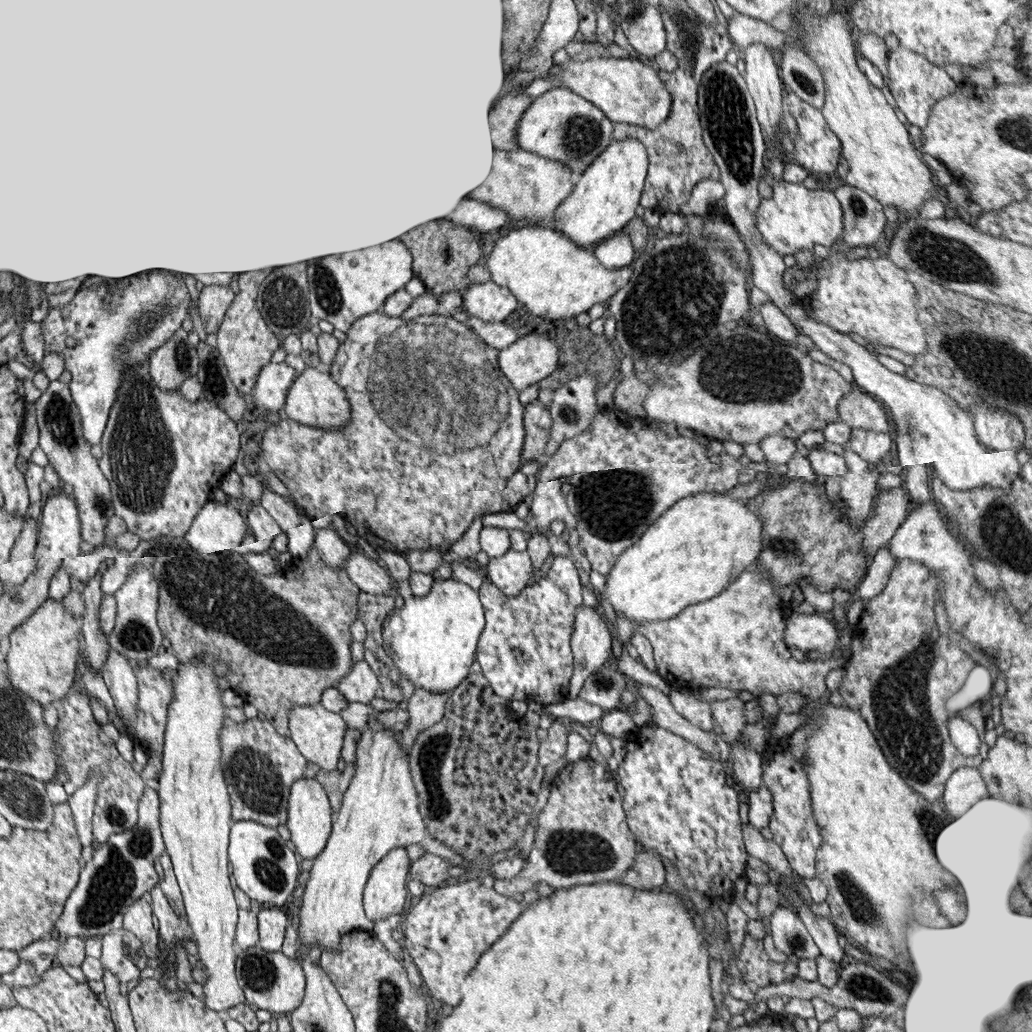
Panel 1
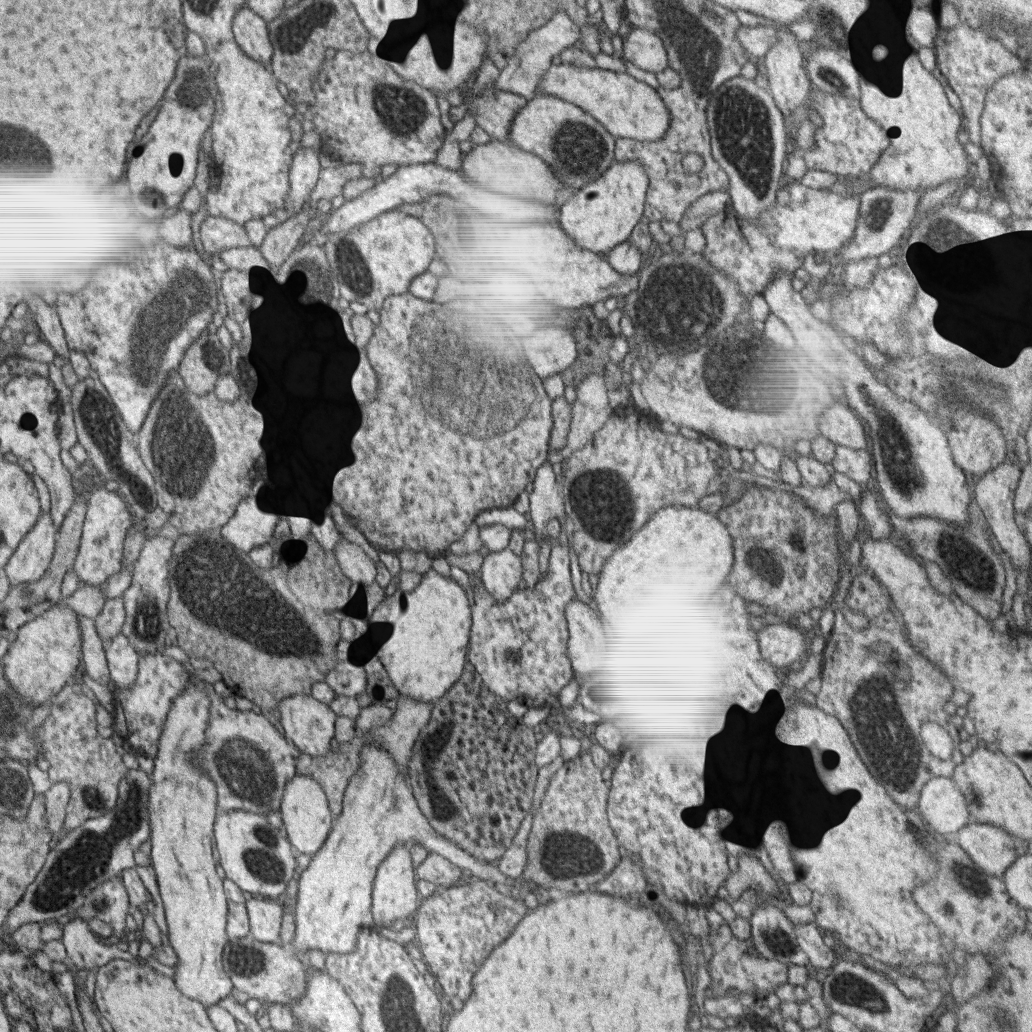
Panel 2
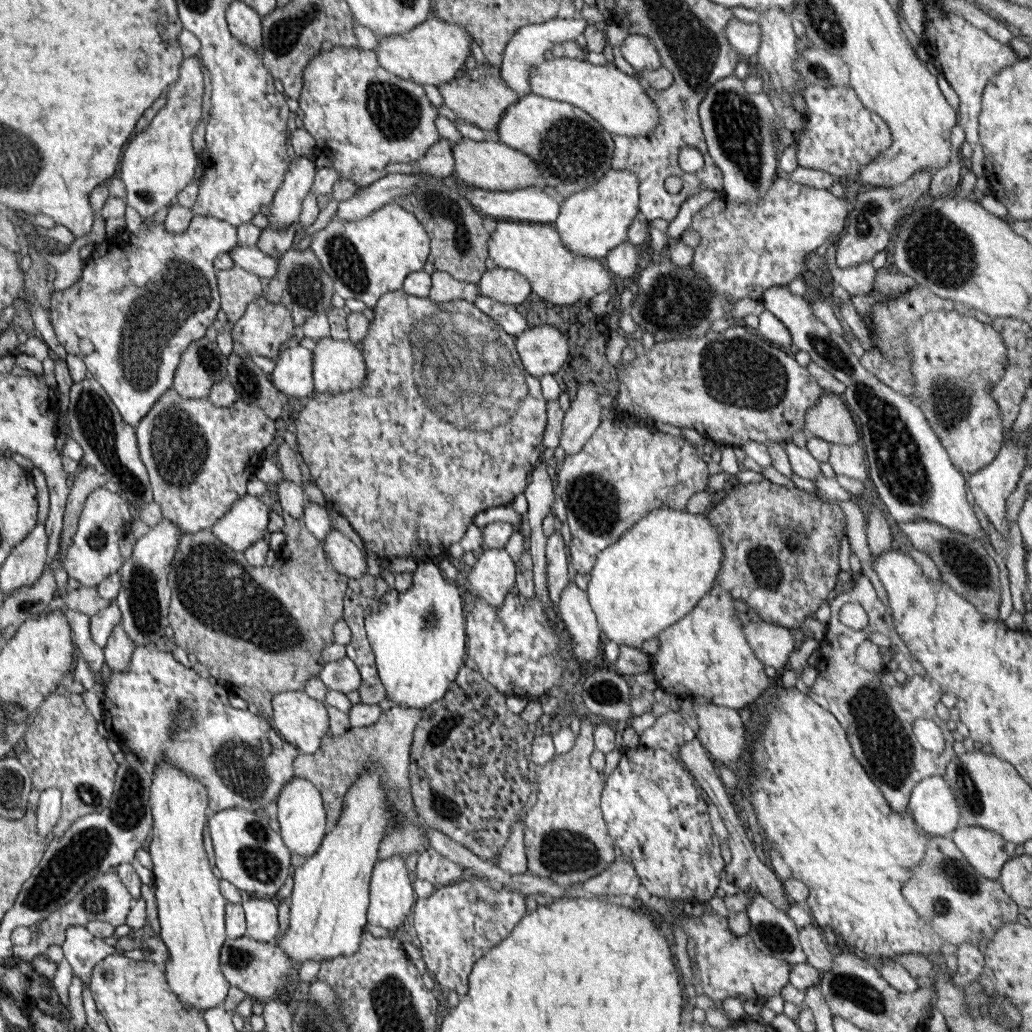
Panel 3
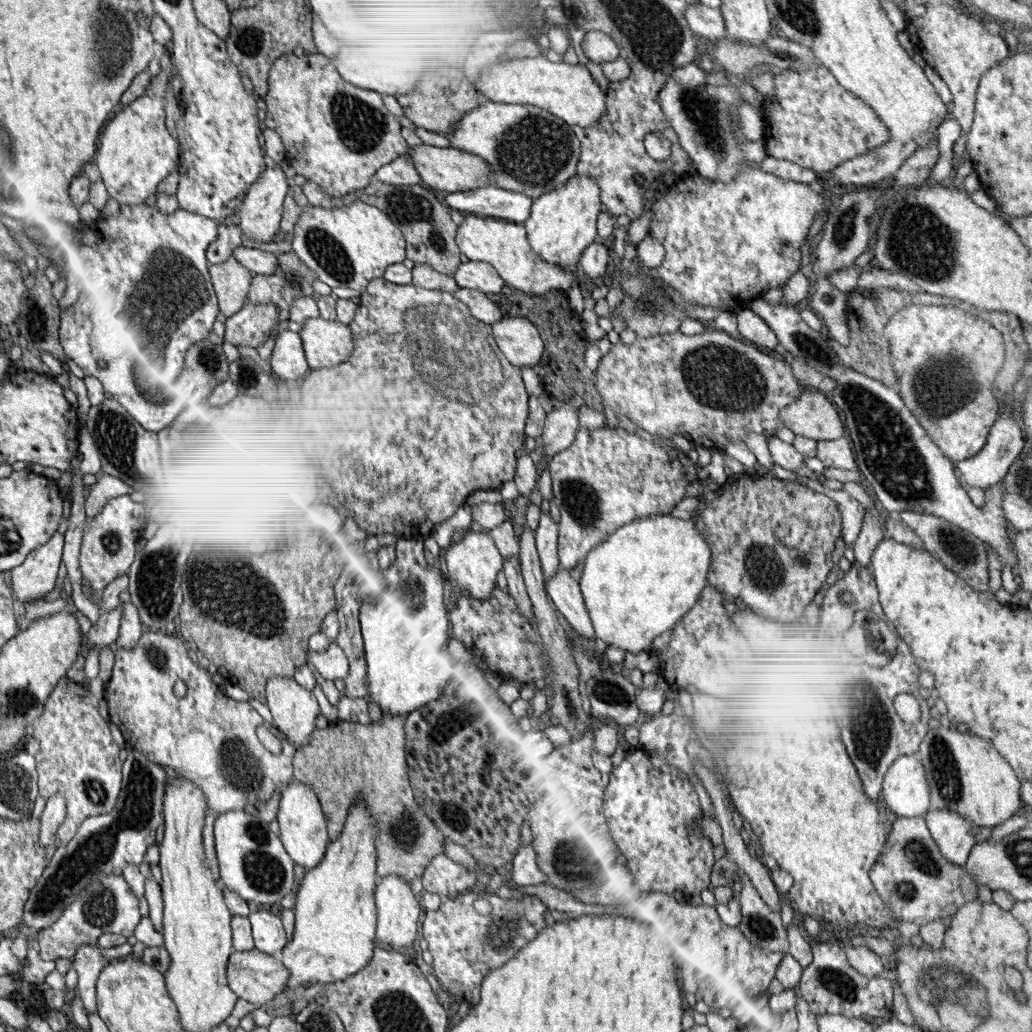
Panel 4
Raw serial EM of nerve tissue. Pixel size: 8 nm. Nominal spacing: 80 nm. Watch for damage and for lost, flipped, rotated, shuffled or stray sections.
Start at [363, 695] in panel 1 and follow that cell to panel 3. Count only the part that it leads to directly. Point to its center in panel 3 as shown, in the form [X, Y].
[342, 676]

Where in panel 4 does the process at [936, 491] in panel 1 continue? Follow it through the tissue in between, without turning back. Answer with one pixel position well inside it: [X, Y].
[959, 551]

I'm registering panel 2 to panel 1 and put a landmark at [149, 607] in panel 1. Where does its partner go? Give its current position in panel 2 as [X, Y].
[161, 604]

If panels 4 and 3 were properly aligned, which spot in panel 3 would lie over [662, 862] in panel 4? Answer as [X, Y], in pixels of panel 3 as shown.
[660, 863]

